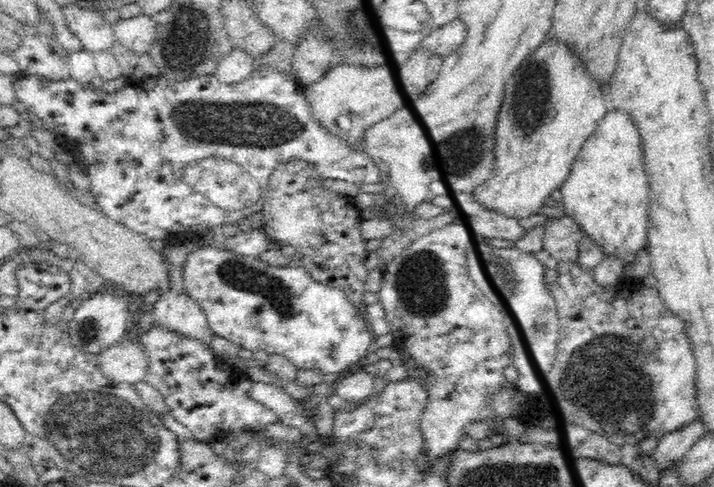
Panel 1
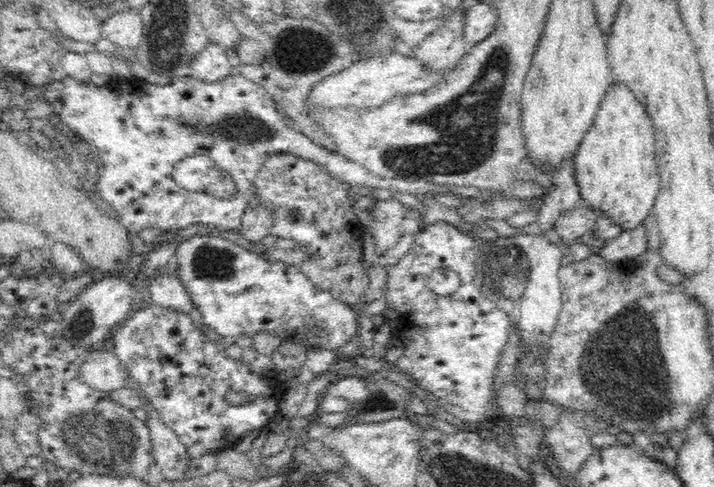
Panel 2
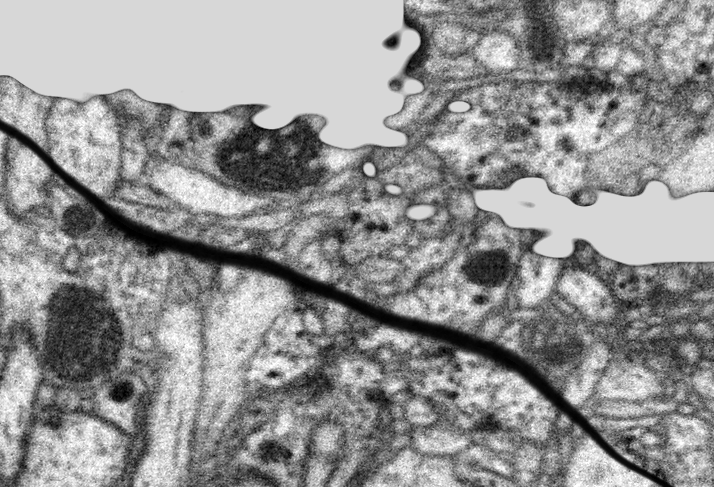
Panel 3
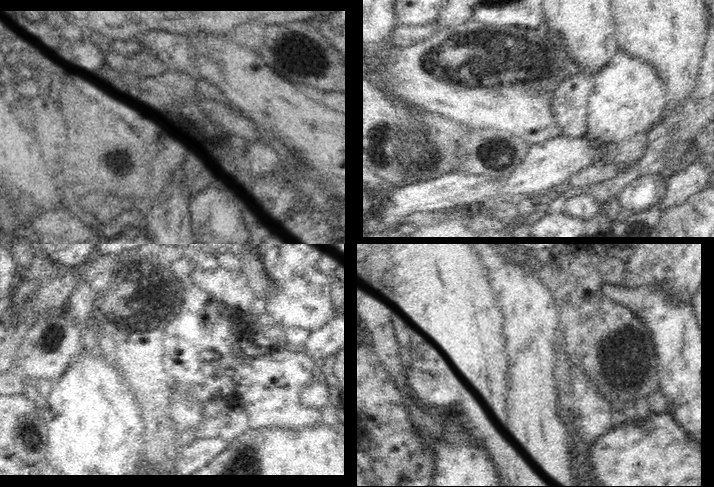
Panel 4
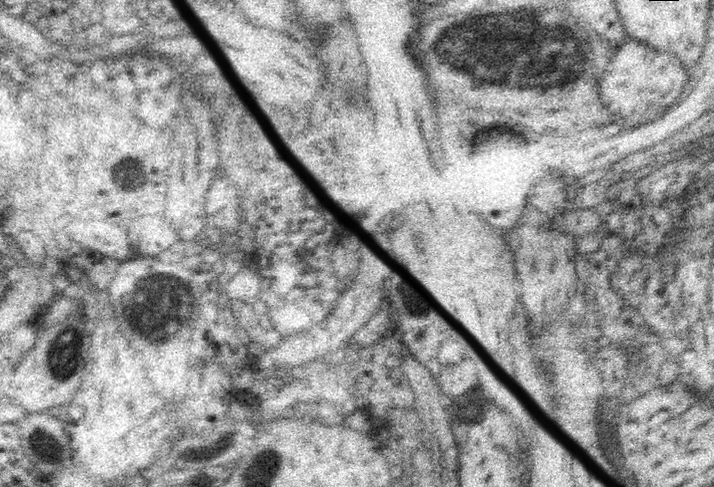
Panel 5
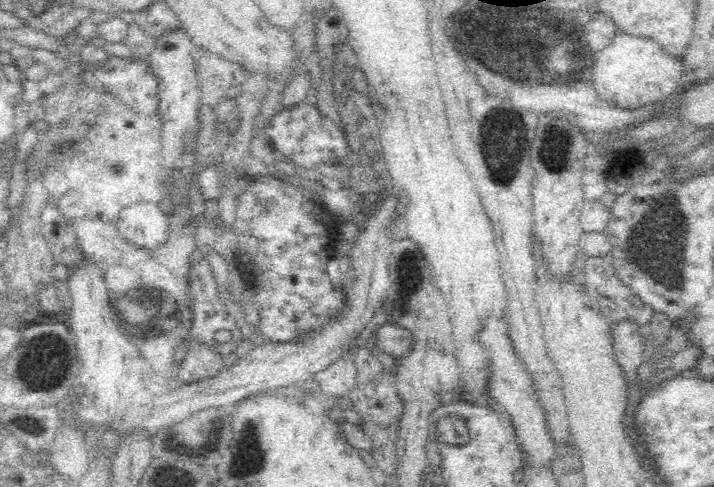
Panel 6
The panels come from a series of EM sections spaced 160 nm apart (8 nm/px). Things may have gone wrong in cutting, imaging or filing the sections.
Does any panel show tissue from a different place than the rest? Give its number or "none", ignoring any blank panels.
none

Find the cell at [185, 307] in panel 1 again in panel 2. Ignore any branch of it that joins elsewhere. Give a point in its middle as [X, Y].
[167, 289]

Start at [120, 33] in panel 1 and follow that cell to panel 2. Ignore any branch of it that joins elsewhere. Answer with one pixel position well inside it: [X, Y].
[125, 30]

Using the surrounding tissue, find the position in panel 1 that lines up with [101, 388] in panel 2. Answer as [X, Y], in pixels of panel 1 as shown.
[104, 382]

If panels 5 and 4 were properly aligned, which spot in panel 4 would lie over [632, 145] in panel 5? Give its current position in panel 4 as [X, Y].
[621, 144]

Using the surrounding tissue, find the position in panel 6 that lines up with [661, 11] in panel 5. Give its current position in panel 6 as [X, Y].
[648, 7]

